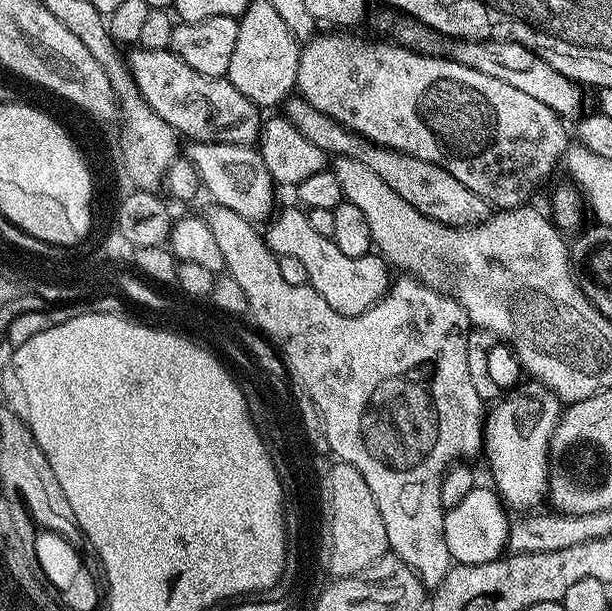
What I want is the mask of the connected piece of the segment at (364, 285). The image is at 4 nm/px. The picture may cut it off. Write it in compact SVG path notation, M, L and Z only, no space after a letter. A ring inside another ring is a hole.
M280 209L270 219L271 227L265 230L268 250L279 258L293 256L301 260L301 264L305 264L309 285L321 296L321 300L325 300L325 304L329 304L329 308L341 312L341 316L357 316L378 302L393 281L392 275L387 275L388 263L375 252L365 256L345 256L332 238L320 236L314 230L302 209L294 209Z

